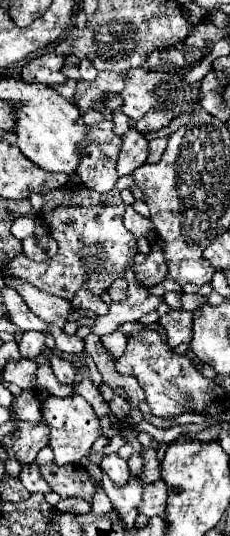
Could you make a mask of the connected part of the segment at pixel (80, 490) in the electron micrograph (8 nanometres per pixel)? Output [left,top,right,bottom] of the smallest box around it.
[39,463,95,501]

